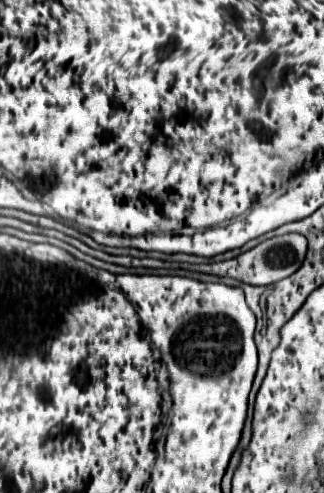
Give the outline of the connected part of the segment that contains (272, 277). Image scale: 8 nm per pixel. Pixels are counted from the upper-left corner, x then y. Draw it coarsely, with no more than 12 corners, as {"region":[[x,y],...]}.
{"region":[[298,233],[266,239],[234,259],[198,265],[200,273],[270,285],[302,265]]}

